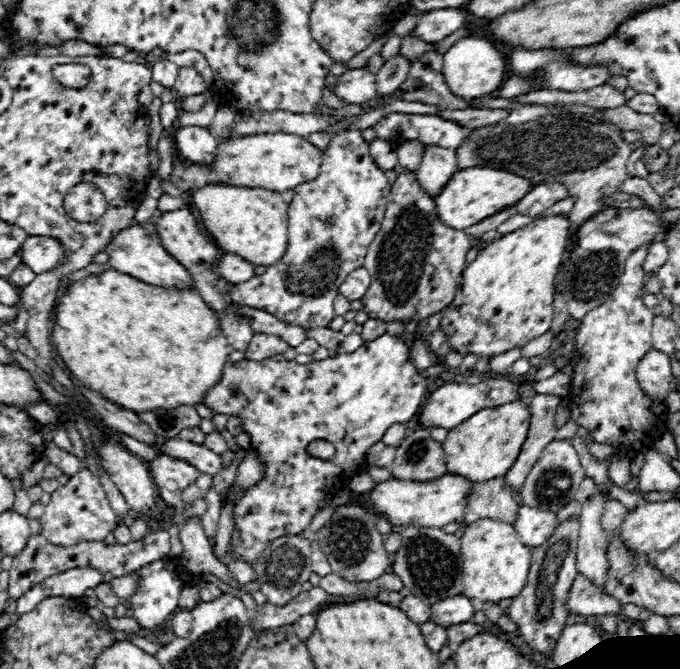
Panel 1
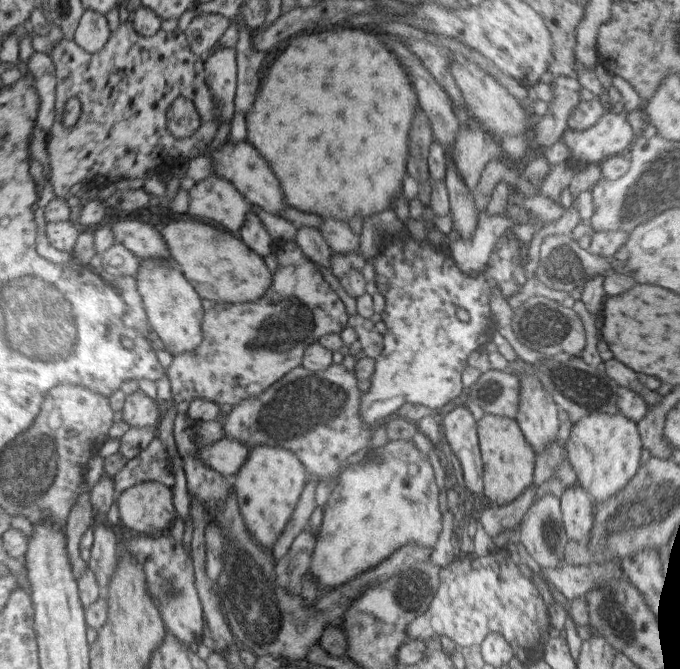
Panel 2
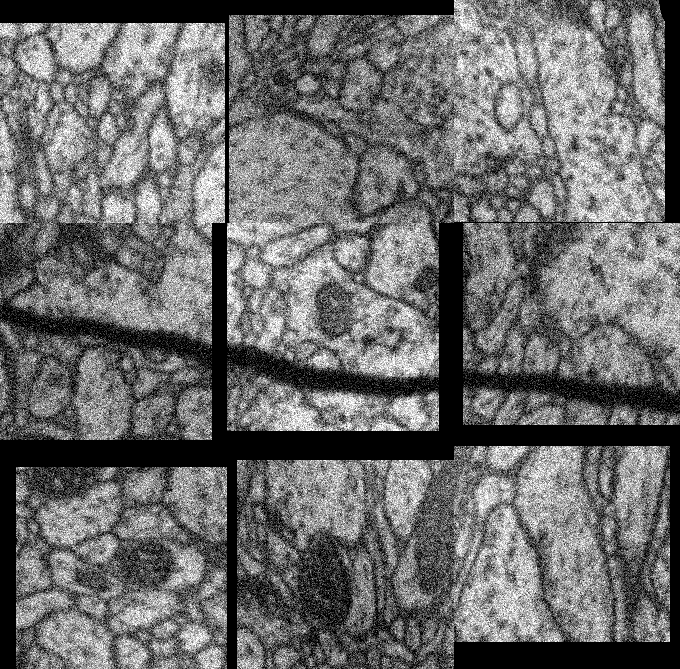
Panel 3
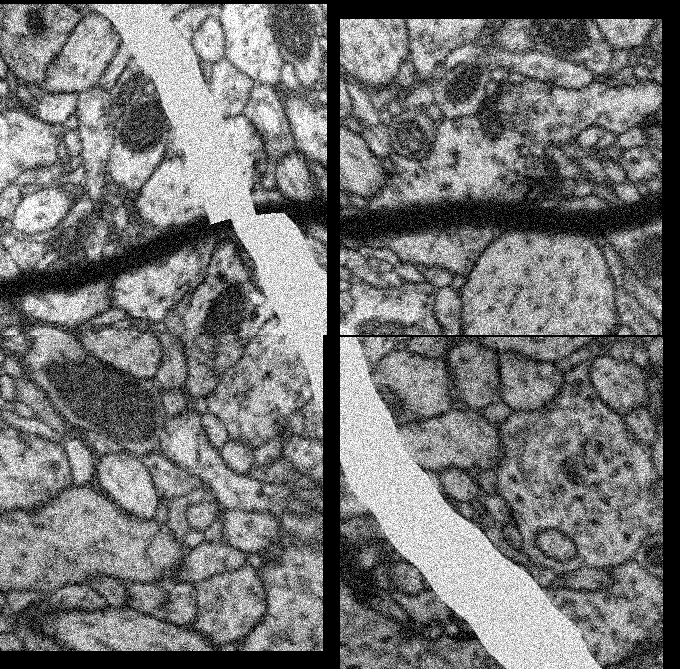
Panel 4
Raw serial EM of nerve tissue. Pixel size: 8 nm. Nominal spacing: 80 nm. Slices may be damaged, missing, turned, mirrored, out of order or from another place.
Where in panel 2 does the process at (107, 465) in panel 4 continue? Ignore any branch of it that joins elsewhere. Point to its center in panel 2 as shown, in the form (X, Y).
(148, 509)

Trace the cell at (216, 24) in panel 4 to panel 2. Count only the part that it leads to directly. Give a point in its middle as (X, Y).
(577, 518)

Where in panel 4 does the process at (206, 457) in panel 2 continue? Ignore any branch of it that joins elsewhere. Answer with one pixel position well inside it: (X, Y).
(172, 372)

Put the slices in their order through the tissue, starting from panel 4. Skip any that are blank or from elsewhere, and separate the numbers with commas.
4, 3, 1, 2

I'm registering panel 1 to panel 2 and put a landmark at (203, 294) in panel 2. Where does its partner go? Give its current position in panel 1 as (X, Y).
(275, 199)

